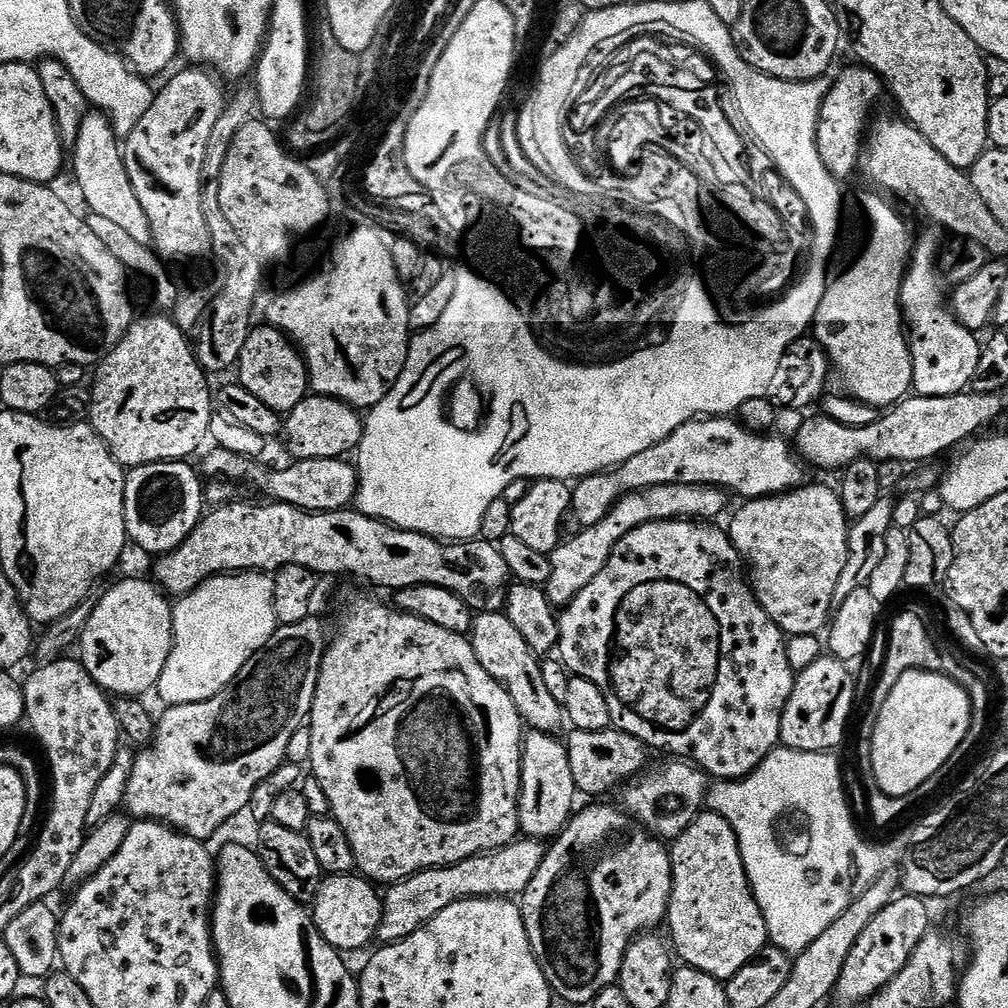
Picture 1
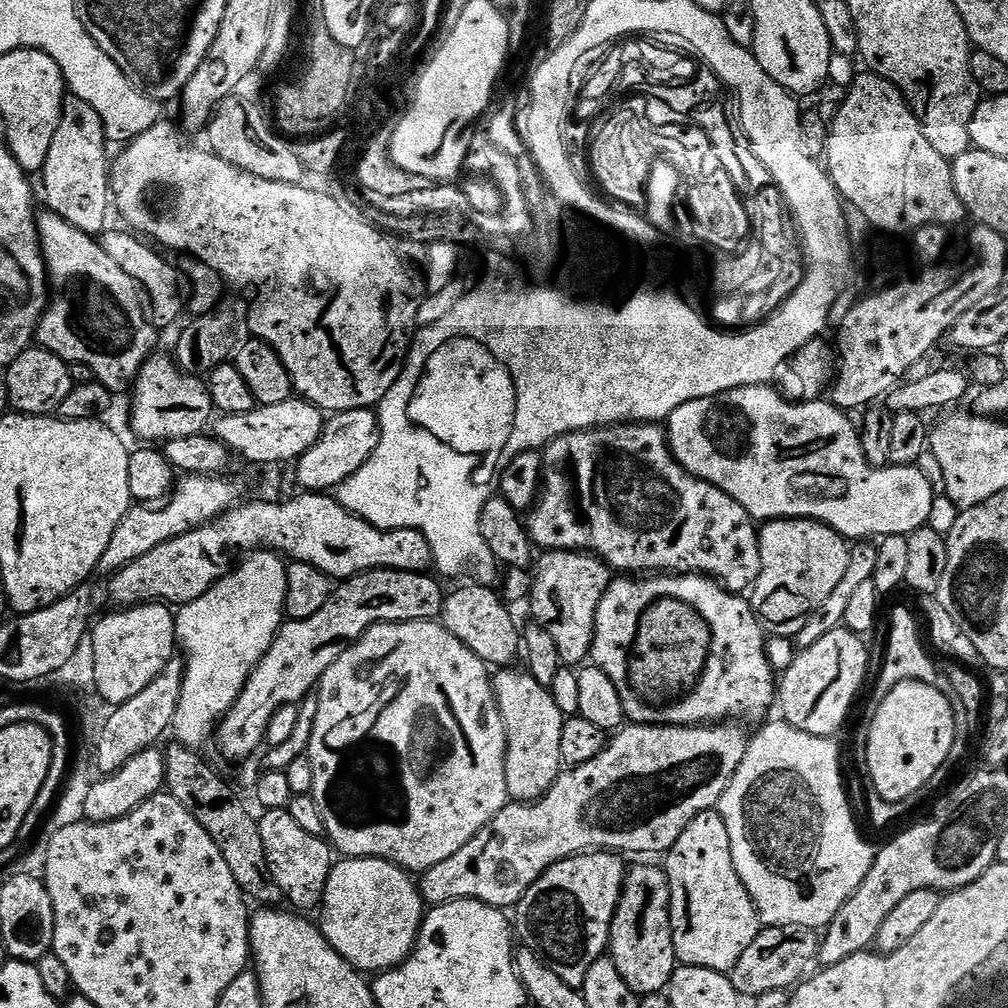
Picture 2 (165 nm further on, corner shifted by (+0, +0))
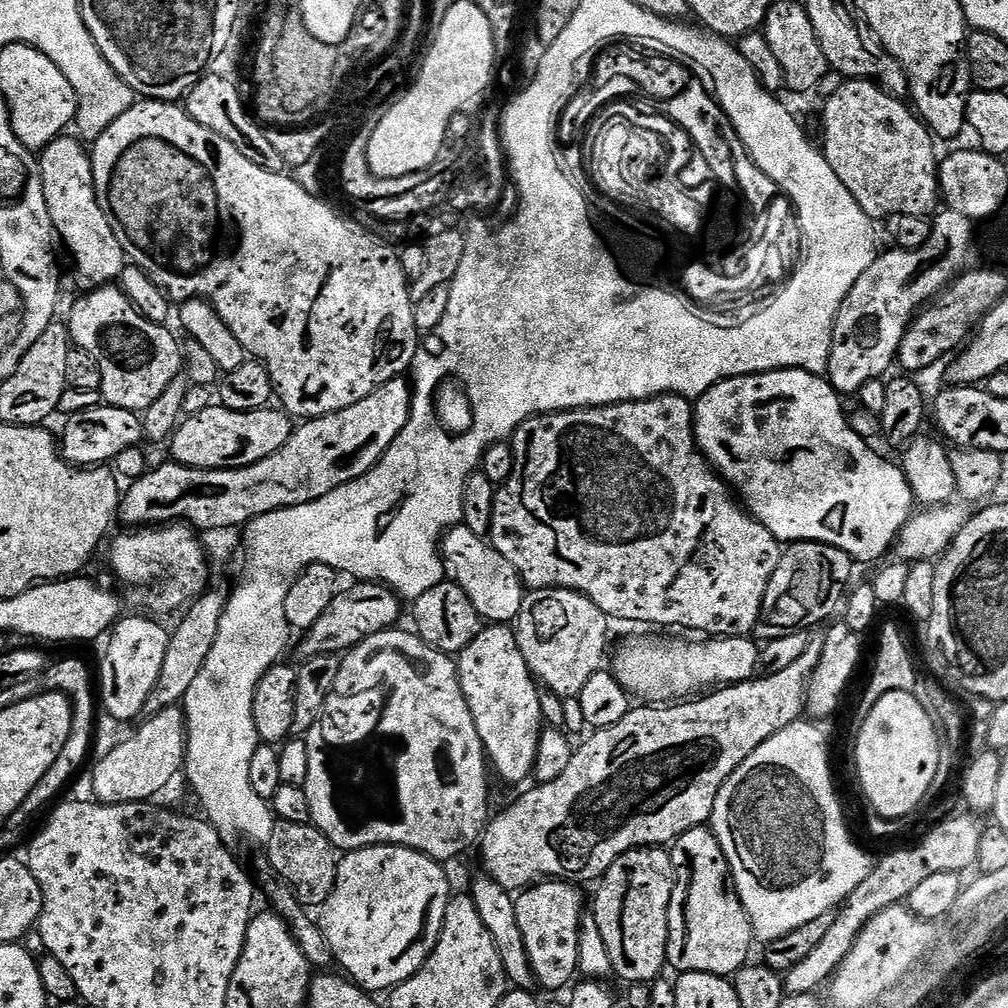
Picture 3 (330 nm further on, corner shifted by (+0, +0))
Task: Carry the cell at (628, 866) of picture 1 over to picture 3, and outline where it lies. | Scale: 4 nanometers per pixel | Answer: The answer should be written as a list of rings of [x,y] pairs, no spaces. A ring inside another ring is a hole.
[[[552,878],[521,891],[515,897],[518,926],[522,930],[522,942],[526,942],[526,954],[536,975],[536,984],[552,992],[567,989],[573,983],[572,975],[578,972],[578,938],[586,900],[584,904],[583,894],[575,887],[579,888],[575,883]]]

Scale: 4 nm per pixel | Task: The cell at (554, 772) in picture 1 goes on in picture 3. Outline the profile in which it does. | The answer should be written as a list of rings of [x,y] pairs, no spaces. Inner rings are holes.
[[[502,624],[481,627],[474,642],[458,654],[456,669],[489,765],[506,783],[522,783],[535,773],[545,721],[539,705],[540,688],[526,666],[526,658],[522,658],[522,650],[518,650],[515,631]]]

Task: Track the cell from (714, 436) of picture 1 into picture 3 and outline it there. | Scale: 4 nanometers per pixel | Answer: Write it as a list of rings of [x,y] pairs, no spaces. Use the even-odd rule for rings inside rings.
[[[776,368],[772,372],[759,372],[753,376],[735,376],[716,384],[710,391],[704,392],[694,404],[694,434],[700,453],[712,463],[720,473],[724,483],[738,493],[743,507],[749,516],[753,516],[774,538],[781,542],[811,542],[829,544],[831,548],[842,550],[853,561],[876,560],[884,556],[896,543],[902,526],[914,515],[914,501],[908,479],[904,477],[903,467],[899,463],[891,464],[884,456],[879,456],[871,448],[865,437],[859,436],[852,429],[849,417],[840,409],[841,393],[837,392],[823,375],[807,372],[801,368]]]

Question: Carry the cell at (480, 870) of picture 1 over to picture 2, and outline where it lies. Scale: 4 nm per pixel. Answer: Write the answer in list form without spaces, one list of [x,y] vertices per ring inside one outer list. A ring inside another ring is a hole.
[[[728,722],[715,726],[697,726],[694,728],[662,728],[650,724],[632,724],[619,729],[607,741],[604,749],[594,758],[590,758],[590,762],[571,770],[561,771],[560,776],[554,782],[554,786],[550,786],[550,790],[541,800],[534,800],[531,804],[509,802],[481,832],[474,834],[474,838],[470,838],[470,842],[466,842],[466,846],[462,846],[462,850],[458,850],[458,854],[454,854],[451,858],[446,858],[446,862],[438,862],[438,866],[434,866],[422,873],[418,880],[418,887],[420,895],[424,897],[425,905],[449,904],[451,900],[477,900],[495,908],[508,910],[520,903],[520,899],[526,894],[526,890],[530,890],[530,886],[534,886],[534,882],[538,882],[538,878],[547,868],[571,856],[578,856],[581,852],[610,852],[613,854],[625,854],[624,852],[667,853],[668,849],[674,846],[674,842],[678,842],[682,830],[686,830],[686,826],[690,826],[690,822],[694,822],[694,818],[698,814],[713,811],[719,805],[726,786],[734,778],[734,774],[748,749],[748,740],[739,730],[741,731],[739,727],[733,726]]]

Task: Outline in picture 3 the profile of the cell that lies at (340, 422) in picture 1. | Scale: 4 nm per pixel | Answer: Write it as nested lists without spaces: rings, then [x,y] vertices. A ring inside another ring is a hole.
[[[213,406],[198,414],[181,419],[170,437],[171,459],[191,468],[245,468],[262,458],[270,458],[286,446],[294,431],[293,417],[269,406],[253,412],[235,412],[223,406]]]

